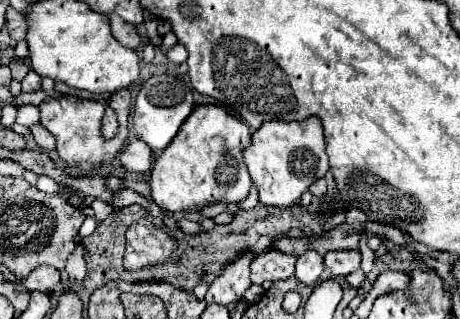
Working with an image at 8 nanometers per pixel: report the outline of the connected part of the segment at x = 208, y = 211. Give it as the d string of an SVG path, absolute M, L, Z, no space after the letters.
M217 203L213 205L206 206L203 208L199 214L203 218L214 218L221 212L237 212L237 208L239 208L238 203L231 203L231 204L223 204L223 203Z

